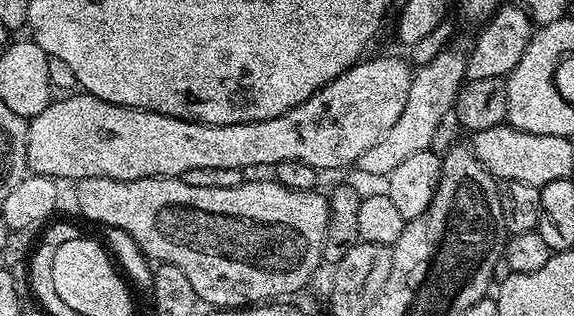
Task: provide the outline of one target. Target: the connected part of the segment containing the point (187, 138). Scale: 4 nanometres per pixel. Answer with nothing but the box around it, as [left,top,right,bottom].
[27,56,412,182]

